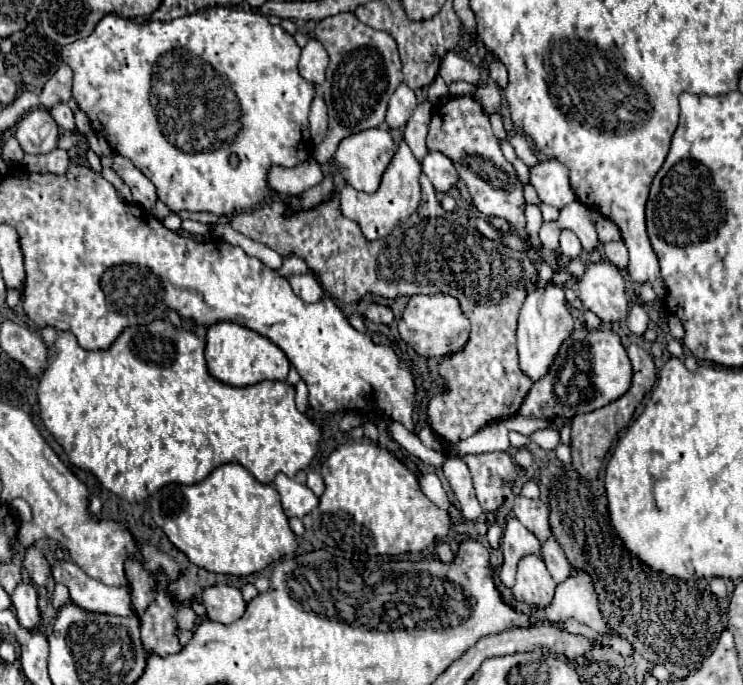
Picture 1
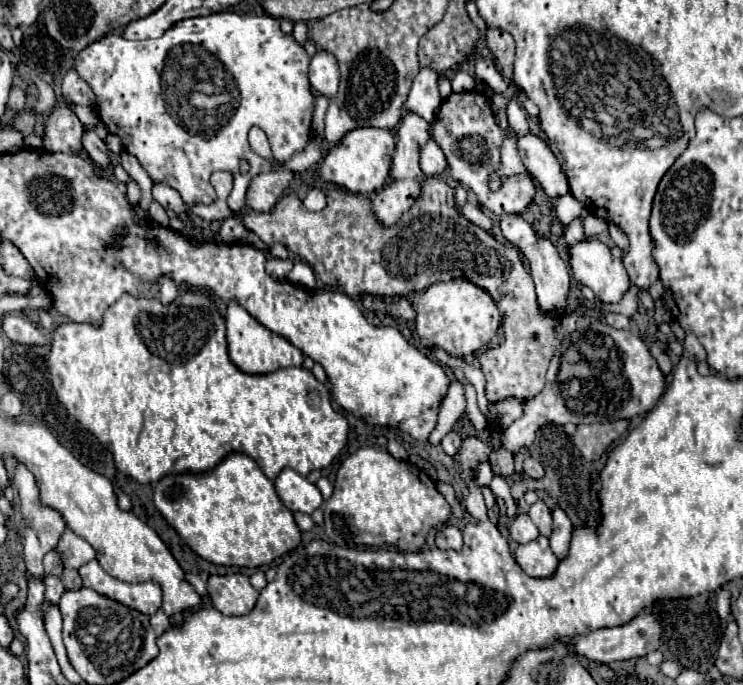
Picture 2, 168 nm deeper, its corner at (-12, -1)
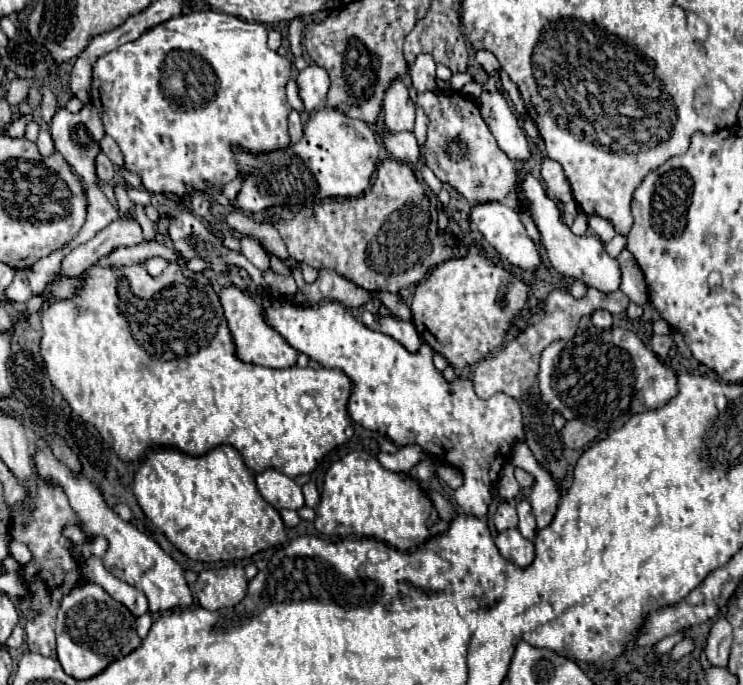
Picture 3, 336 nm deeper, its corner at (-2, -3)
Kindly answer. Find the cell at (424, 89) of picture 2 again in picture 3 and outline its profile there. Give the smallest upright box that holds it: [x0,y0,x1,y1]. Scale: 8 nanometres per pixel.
[410,54,436,92]

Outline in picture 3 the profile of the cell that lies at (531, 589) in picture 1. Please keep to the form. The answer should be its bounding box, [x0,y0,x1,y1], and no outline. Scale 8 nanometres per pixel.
[494,528,534,568]

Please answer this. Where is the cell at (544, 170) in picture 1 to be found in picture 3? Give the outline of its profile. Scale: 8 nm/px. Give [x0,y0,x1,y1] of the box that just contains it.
[478,90,530,160]

